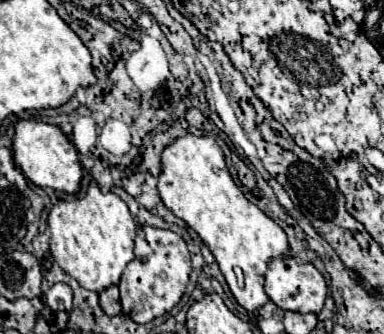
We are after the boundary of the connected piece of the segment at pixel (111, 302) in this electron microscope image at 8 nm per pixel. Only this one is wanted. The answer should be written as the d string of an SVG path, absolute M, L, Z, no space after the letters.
M109 286L103 292L99 292L99 306L103 308L105 314L115 316L121 312L121 304L119 304L119 290L117 286Z

